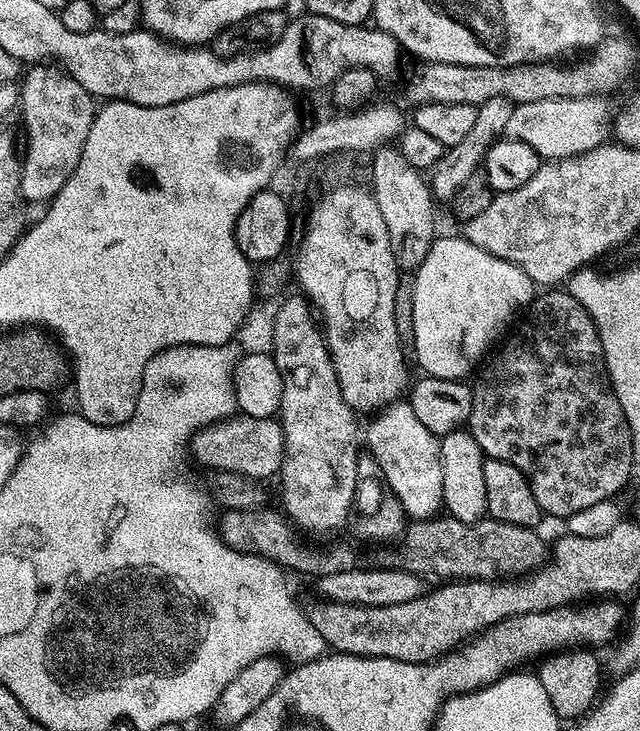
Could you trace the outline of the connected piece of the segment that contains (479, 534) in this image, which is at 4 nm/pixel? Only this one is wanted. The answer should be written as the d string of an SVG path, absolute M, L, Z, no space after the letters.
M447 514L427 520L412 520L389 548L376 552L375 567L401 568L426 578L479 578L495 580L523 576L545 563L544 540L536 528L523 528L501 520L485 518L478 523L458 522Z

